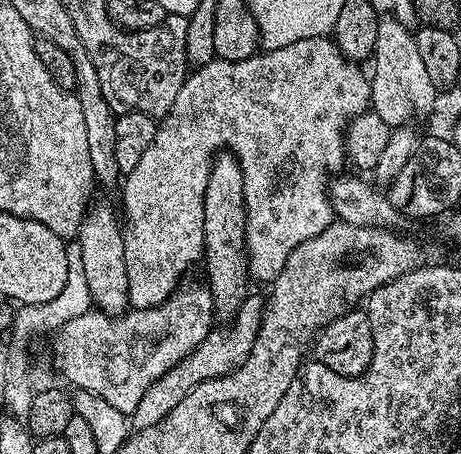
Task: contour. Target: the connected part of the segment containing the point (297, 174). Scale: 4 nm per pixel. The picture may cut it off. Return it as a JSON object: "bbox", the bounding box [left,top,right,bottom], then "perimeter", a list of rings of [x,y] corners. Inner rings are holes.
{"bbox":[121,36,370,310],"perimeter":[[[323,36],[321,38],[301,38],[284,48],[275,50],[262,50],[252,55],[248,60],[224,60],[215,58],[214,61],[197,67],[193,72],[187,73],[184,84],[180,88],[180,93],[176,95],[176,104],[166,113],[166,117],[158,122],[158,131],[152,140],[152,144],[144,151],[144,157],[140,159],[140,164],[132,168],[130,174],[125,175],[121,183],[122,190],[122,210],[124,215],[124,268],[128,272],[128,296],[130,306],[135,310],[152,308],[161,302],[170,299],[171,294],[179,289],[183,281],[182,273],[189,266],[194,266],[203,261],[206,245],[204,244],[204,192],[208,184],[210,175],[210,165],[214,163],[219,152],[229,151],[238,158],[238,163],[244,176],[244,196],[246,197],[246,256],[248,259],[248,274],[251,279],[258,282],[272,284],[276,276],[284,268],[288,256],[300,244],[306,240],[312,240],[312,236],[320,236],[324,228],[331,226],[336,221],[334,210],[330,207],[330,196],[328,193],[328,181],[330,170],[341,171],[342,161],[347,161],[346,133],[351,122],[359,114],[367,113],[370,106],[370,78],[362,71],[363,67],[357,62],[351,62],[340,52],[340,48],[335,44],[333,37]]]}

